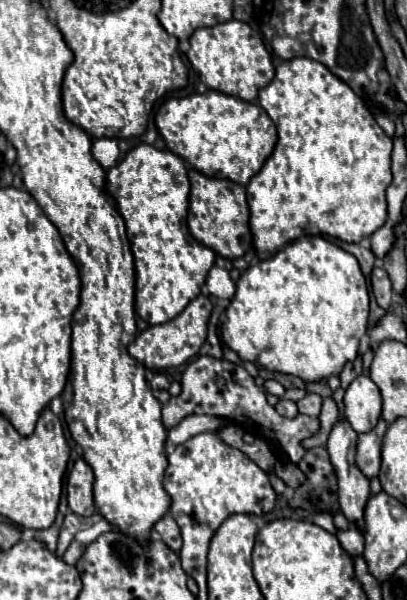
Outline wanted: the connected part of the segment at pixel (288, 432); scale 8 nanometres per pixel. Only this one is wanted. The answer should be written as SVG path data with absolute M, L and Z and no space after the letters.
M208 355L198 357L192 361L184 375L182 375L182 393L178 397L172 397L166 405L162 405L162 423L166 429L176 427L184 417L188 415L216 415L222 419L232 421L234 425L246 429L248 433L260 435L266 441L274 441L272 445L280 447L282 453L290 463L298 463L306 449L302 447L302 441L318 433L320 423L314 417L298 413L296 419L288 419L276 413L272 405L268 405L266 395L260 387L256 387L254 377L240 365L234 365L226 359L214 359Z

